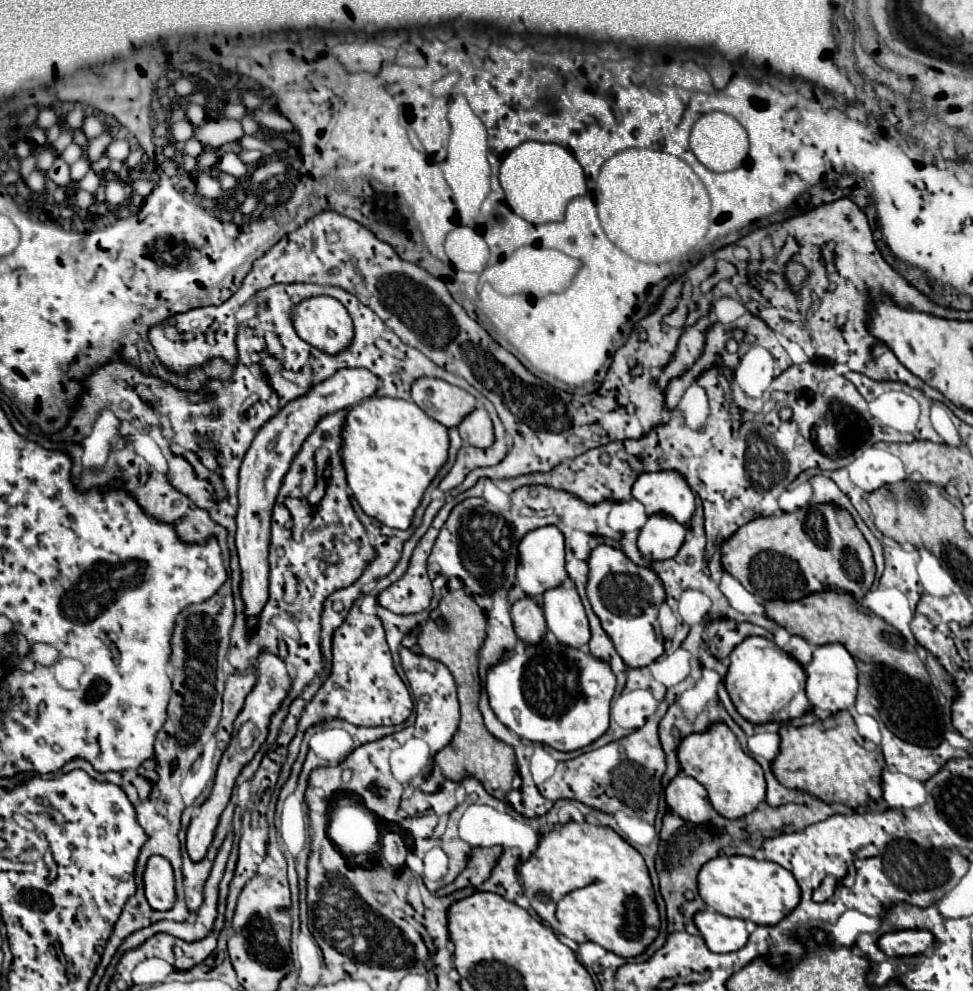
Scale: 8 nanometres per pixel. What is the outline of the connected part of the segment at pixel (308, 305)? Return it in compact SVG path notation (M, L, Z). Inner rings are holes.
M329 296L309 298L297 304L293 318L297 334L325 354L339 354L353 340L353 320L345 306Z

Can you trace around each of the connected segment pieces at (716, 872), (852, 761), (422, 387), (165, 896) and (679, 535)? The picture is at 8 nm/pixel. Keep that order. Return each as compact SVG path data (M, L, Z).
M721 856L707 862L699 872L699 894L703 902L729 918L751 920L763 926L779 924L801 900L801 890L797 880L783 866L769 860L755 860L747 856Z
M821 722L793 728L783 726L779 730L781 752L773 762L773 774L777 780L795 790L813 794L827 804L843 804L859 810L867 802L883 802L881 798L881 772L885 762L879 762L879 746L861 738L855 724L843 724L837 728L825 728Z
M439 378L415 380L411 398L429 418L441 422L445 428L459 426L477 408L477 400L469 392Z
M151 856L143 874L145 896L153 910L171 910L175 904L173 868L163 856Z
M649 516L647 524L639 532L639 552L647 560L669 560L677 556L685 540L685 526L669 516Z

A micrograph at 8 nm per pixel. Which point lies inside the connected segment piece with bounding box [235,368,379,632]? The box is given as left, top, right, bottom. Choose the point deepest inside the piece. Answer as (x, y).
(267, 461)

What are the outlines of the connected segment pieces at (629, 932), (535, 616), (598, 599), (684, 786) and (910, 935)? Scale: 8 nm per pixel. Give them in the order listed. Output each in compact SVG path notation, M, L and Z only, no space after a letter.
M569 822L543 834L535 856L519 872L531 908L575 942L589 940L617 956L635 958L659 934L659 908L645 860L607 826Z
M525 596L523 600L517 600L511 608L511 618L513 618L515 634L525 646L537 646L537 642L545 638L547 634L545 616L541 606L533 598Z
M599 544L589 556L587 596L627 668L649 666L663 654L663 642L657 640L653 624L665 600L665 590L653 570L633 564L621 550Z
M679 772L669 782L665 798L669 808L683 820L705 826L705 822L709 822L711 818L711 802L707 790L695 778L685 776L683 772Z
M899 930L881 936L879 948L887 956L923 954L933 946L933 936L927 930Z

